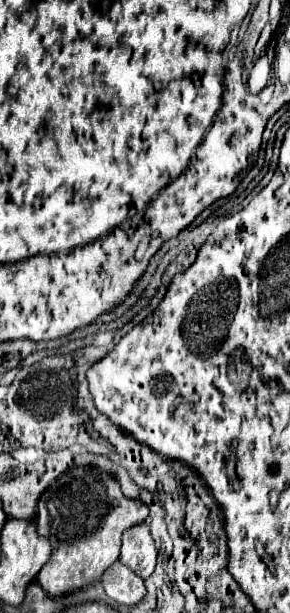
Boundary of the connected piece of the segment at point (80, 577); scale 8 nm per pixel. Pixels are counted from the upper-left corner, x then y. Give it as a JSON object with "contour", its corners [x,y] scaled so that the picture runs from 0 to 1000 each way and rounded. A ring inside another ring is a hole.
{"contour":[[[234,732],[186,736],[186,765],[200,765],[200,778],[186,778],[186,785],[172,785],[166,798],[145,804],[145,811],[131,817],[124,860],[131,860],[131,869],[145,876],[159,876],[186,892],[172,915],[131,935],[131,951],[145,954],[145,961],[166,971],[200,974],[200,971],[248,967],[262,961],[303,958],[310,951],[338,948],[352,941],[352,935],[407,912],[421,869],[476,853],[497,853],[510,843],[510,827],[490,817],[441,814],[414,801],[407,785],[379,772],[366,772],[338,762],[303,762],[303,759],[276,762],[269,742],[248,742]]]}

